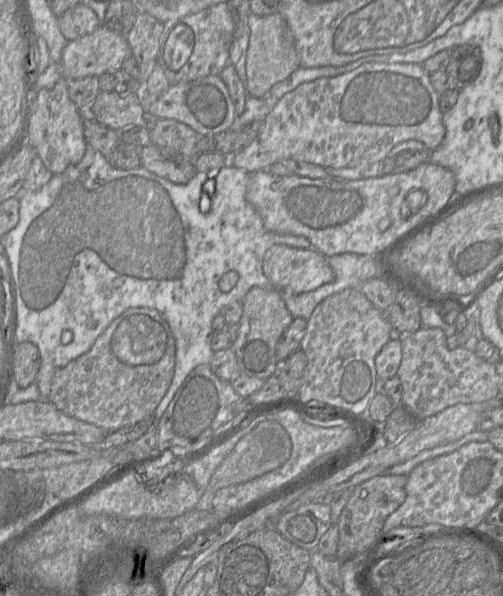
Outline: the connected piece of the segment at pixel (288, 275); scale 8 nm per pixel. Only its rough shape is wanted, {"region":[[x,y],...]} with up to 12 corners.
{"region":[[274,244],[263,272],[282,293],[332,282],[327,257],[314,248]]}

